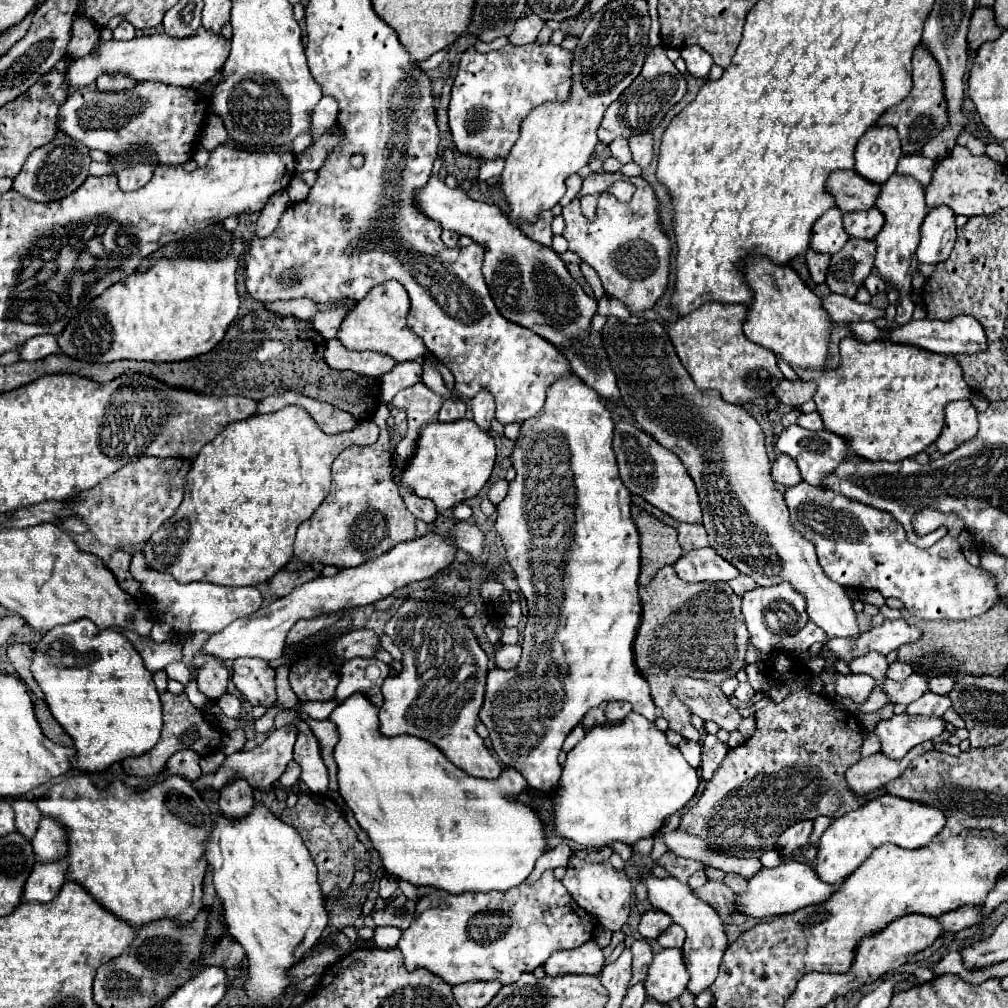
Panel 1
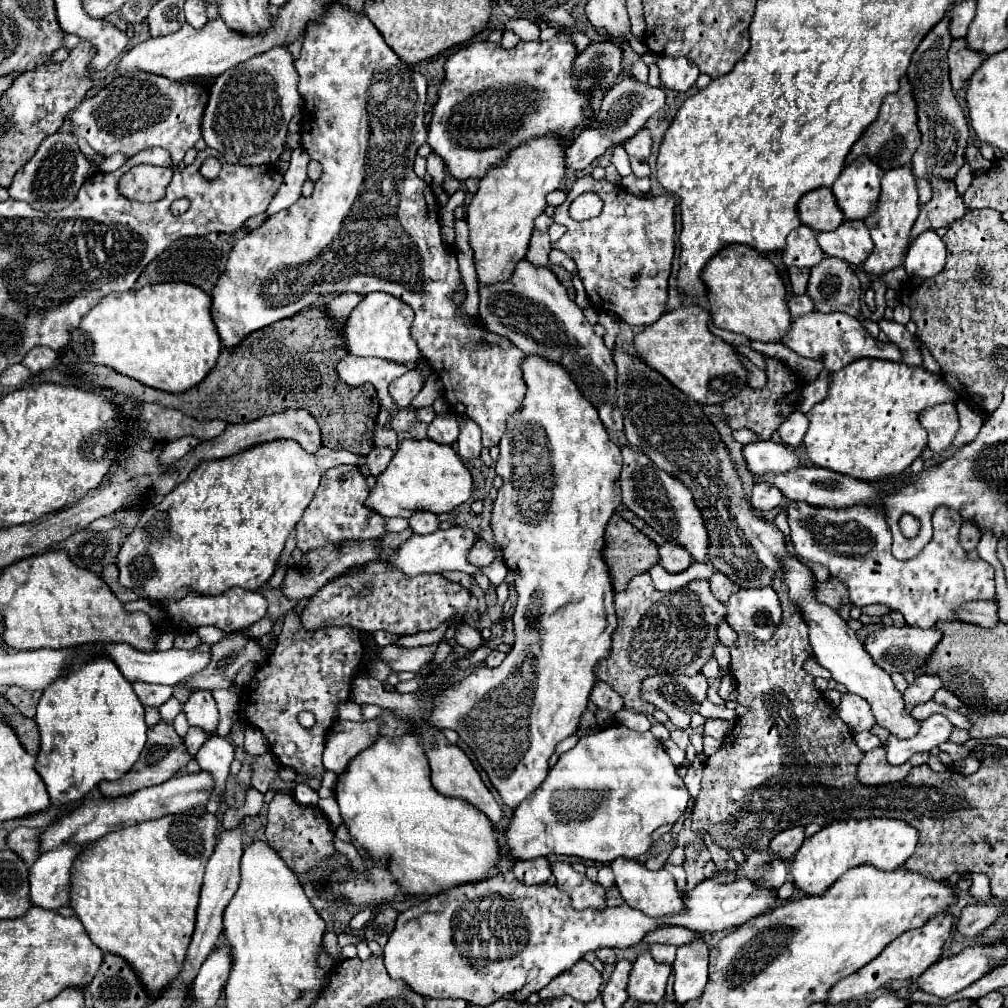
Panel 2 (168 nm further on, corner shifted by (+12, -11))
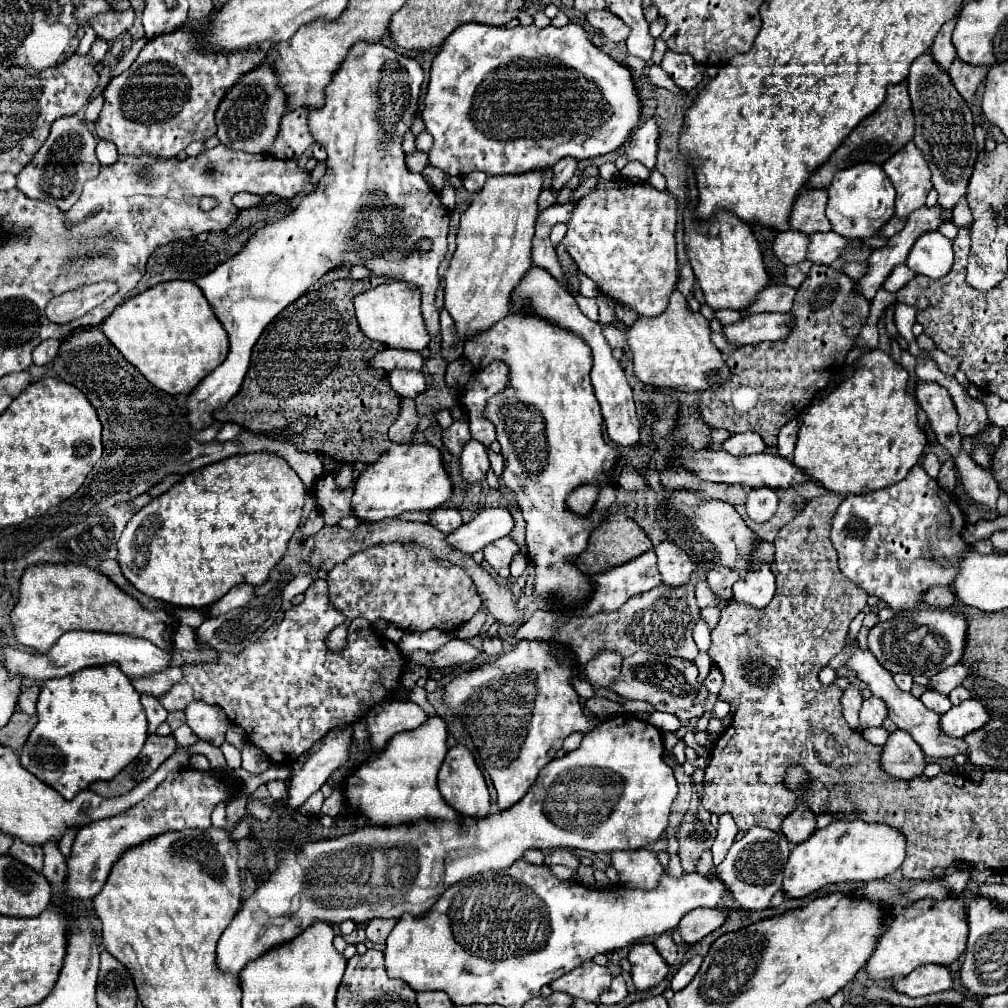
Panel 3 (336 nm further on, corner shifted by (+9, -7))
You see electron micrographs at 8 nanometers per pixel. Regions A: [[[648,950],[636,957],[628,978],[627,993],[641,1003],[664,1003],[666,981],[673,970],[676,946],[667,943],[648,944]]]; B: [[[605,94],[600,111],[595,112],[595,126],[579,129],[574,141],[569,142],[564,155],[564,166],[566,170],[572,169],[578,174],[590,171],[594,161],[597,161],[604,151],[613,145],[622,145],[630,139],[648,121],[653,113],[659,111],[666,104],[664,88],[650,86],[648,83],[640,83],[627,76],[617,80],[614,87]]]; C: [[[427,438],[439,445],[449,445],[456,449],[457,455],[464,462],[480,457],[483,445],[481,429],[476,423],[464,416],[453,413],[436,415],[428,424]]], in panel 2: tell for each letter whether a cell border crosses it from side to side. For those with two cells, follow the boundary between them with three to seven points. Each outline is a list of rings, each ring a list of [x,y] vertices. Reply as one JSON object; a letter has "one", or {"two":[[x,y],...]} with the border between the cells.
{"A":{"two":[[647,951],[658,962],[672,966]]},"B":"one","C":{"two":[[458,417],[459,433],[454,446]]}}

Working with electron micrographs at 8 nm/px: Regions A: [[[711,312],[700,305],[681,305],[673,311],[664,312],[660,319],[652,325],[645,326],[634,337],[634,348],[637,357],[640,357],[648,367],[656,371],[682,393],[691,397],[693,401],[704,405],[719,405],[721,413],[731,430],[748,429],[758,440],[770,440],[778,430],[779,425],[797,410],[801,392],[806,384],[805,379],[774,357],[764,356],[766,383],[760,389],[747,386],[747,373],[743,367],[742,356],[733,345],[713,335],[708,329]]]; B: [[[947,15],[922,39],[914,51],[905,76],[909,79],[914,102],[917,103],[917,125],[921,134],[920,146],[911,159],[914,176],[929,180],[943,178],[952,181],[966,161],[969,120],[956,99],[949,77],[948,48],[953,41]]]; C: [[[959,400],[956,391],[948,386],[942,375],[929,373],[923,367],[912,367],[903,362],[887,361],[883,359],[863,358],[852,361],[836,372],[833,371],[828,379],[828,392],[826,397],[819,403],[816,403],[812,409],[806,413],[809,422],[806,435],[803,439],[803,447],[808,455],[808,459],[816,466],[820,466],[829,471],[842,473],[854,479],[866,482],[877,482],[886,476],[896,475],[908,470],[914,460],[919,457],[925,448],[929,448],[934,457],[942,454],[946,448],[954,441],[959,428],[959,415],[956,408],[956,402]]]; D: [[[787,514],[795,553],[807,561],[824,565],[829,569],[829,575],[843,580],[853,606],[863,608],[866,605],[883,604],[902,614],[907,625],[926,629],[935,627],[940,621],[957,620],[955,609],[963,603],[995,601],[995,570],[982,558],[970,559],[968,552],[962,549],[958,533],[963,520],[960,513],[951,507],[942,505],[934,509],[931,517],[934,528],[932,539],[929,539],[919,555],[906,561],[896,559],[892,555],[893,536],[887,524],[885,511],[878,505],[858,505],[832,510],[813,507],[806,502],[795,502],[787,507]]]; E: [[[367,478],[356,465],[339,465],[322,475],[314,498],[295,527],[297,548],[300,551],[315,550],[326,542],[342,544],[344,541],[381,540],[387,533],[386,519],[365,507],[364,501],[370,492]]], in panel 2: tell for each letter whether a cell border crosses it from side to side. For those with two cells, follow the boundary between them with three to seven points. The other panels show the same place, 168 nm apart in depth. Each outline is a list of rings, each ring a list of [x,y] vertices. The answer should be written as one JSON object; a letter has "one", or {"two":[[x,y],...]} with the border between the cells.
{"A":{"two":[[747,386],[744,386],[735,395],[730,396],[721,405]]},"B":"one","C":{"two":[[954,404],[940,402],[926,406],[918,414],[918,422],[926,434],[927,447]]},"D":"one","E":"one"}

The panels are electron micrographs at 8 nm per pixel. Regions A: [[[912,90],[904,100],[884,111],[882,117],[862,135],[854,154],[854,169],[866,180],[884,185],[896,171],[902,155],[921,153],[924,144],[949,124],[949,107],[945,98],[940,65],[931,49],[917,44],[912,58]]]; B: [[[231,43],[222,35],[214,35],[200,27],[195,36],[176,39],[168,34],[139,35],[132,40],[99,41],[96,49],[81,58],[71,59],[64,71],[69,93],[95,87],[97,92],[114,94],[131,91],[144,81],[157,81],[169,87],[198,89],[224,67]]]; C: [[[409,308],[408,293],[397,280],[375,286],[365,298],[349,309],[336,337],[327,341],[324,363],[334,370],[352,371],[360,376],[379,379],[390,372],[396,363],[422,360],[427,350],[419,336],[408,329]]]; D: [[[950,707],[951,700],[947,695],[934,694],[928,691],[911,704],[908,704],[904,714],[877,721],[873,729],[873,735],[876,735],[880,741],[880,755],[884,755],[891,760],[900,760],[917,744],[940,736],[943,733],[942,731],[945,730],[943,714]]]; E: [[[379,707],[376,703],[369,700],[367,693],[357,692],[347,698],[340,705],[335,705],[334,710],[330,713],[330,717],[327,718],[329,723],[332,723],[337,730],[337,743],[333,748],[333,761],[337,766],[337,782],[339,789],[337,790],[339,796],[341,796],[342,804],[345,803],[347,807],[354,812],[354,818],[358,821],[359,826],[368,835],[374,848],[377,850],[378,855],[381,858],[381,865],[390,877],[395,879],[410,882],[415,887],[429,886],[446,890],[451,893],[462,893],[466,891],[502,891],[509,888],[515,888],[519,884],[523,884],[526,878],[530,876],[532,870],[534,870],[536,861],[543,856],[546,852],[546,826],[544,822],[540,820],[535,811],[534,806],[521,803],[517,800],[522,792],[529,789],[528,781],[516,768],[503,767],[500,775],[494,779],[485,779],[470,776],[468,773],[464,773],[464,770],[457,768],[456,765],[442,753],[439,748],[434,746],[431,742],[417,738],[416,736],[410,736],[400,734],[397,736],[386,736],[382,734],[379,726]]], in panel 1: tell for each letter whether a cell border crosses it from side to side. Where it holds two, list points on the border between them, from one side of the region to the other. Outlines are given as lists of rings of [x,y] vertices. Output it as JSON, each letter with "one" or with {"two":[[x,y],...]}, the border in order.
{"A":{"two":[[876,125],[892,126],[897,131],[903,154]]},"B":{"two":[[139,82],[123,74],[102,74],[95,81],[94,85]]},"C":{"two":[[335,338],[349,350],[378,351],[381,354],[388,355],[397,362]]},"D":{"two":[[904,713],[912,716],[934,715],[942,717]]},"E":"one"}

